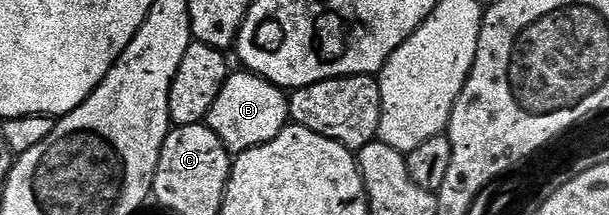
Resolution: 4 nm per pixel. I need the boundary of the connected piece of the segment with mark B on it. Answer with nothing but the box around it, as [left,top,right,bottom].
[207,69,289,156]

